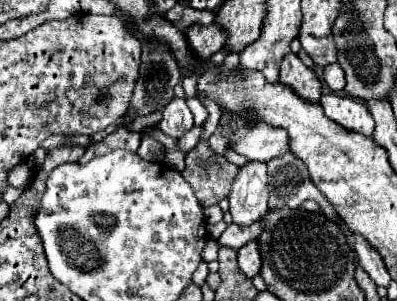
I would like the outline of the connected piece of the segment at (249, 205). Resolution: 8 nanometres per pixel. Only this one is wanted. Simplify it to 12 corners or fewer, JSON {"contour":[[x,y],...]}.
{"contour":[[249,161],[229,193],[231,217],[267,213],[267,165]]}

